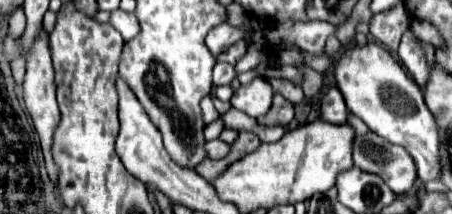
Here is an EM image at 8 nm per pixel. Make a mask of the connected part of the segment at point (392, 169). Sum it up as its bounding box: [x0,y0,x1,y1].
[354,132,416,194]

